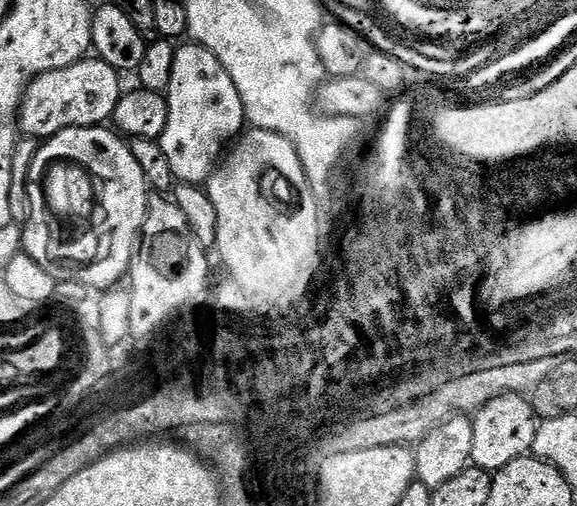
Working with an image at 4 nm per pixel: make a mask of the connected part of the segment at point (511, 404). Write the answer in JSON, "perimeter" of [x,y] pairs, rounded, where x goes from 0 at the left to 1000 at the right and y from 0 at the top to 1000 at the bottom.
{"perimeter":[[[877,779],[839,798],[834,810],[820,820],[818,832],[821,838],[820,919],[830,929],[861,933],[887,917],[887,909],[913,903],[924,891],[936,826],[917,785]]]}

